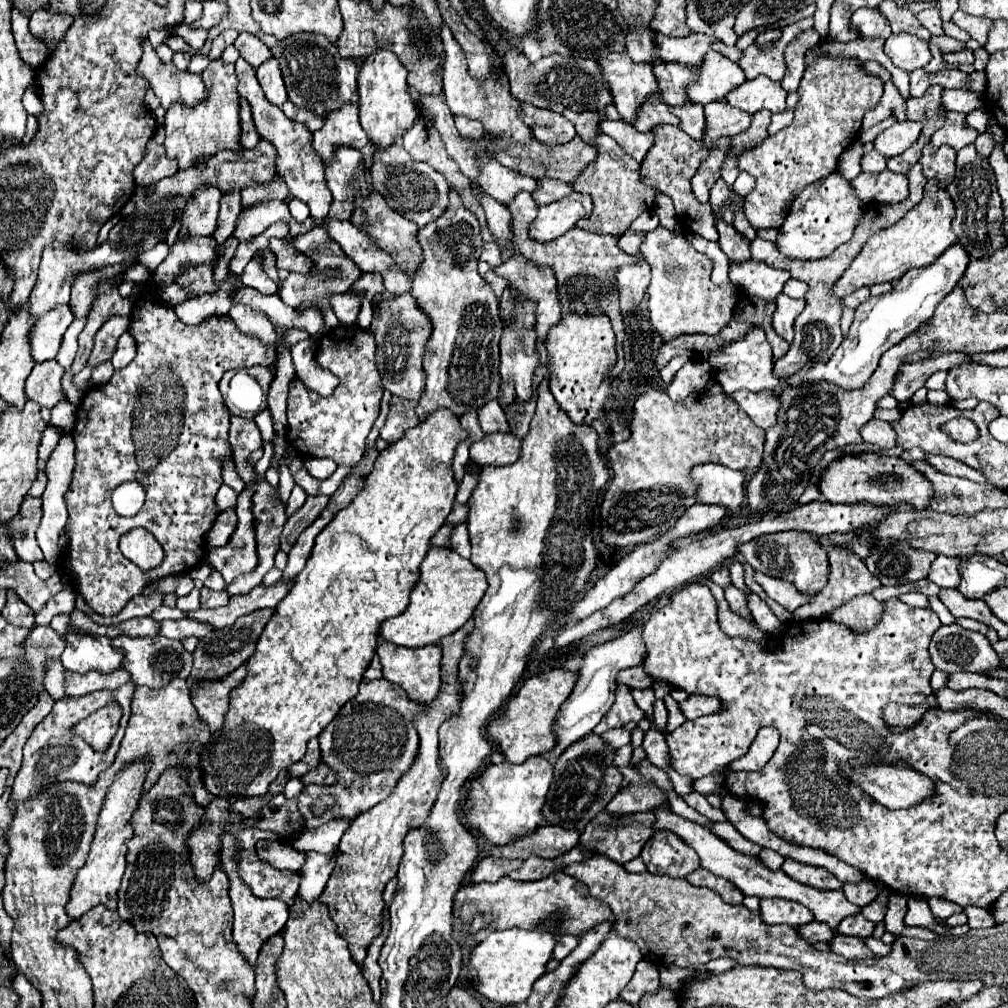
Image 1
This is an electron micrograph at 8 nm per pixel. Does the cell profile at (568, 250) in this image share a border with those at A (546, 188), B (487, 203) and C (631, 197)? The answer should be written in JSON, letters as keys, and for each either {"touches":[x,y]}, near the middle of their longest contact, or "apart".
{"A":{"touches":[535,200]},"B":{"touches":[512,223]},"C":{"touches":[595,232]}}

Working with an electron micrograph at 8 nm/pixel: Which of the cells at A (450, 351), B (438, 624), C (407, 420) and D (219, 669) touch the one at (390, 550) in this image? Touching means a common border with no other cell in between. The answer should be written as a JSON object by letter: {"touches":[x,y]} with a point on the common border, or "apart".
{"A":{"touches":[438,409]},"B":{"touches":[409,596]},"C":{"touches":[404,433]},"D":{"touches":[259,636]}}

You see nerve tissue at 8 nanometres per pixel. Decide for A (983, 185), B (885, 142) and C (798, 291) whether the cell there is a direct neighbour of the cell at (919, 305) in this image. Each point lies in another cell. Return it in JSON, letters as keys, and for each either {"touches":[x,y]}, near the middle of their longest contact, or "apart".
{"A":{"touches":[965,249]},"B":"apart","C":"apart"}

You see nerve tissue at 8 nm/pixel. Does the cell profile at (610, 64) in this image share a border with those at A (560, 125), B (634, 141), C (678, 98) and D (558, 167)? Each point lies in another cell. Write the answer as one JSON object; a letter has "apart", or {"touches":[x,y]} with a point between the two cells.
{"A":"apart","B":{"touches":[626,123]},"C":{"touches":[656,78]},"D":"apart"}

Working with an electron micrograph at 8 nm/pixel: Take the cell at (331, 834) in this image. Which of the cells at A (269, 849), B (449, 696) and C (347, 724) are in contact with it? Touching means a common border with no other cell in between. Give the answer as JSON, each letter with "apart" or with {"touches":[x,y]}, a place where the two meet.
{"A":{"touches":[296,849]},"B":{"touches":[345,830]},"C":{"touches":[319,826]}}

